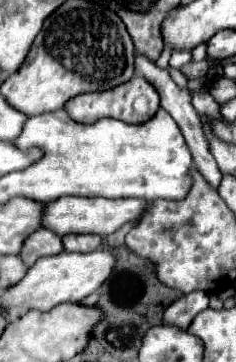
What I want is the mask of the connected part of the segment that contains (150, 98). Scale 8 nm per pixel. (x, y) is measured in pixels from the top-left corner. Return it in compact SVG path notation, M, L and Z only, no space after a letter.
M133 77L129 83L123 83L121 87L115 87L115 89L109 89L109 91L77 95L77 97L69 99L63 109L71 115L73 121L85 123L85 125L97 123L103 117L121 119L123 123L129 123L129 125L141 125L141 123L155 117L155 111L159 109L159 99L157 99L157 91L153 91L153 87L145 79Z

